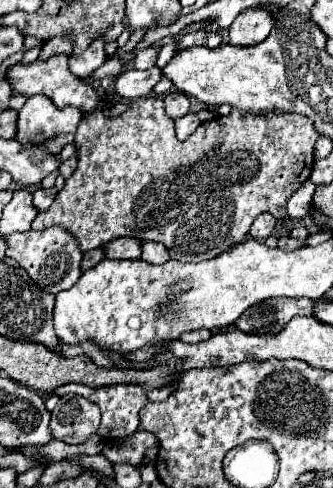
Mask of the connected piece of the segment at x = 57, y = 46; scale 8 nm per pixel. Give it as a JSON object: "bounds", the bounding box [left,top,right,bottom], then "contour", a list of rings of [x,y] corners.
{"bounds":[38,37,72,59],"contour":[[[54,37],[54,39],[50,39],[46,45],[44,45],[44,49],[42,49],[42,53],[40,53],[40,57],[38,59],[50,59],[52,55],[56,55],[56,53],[66,53],[66,55],[70,55],[72,53],[72,43],[68,41],[68,39],[64,39],[64,37]]]}

